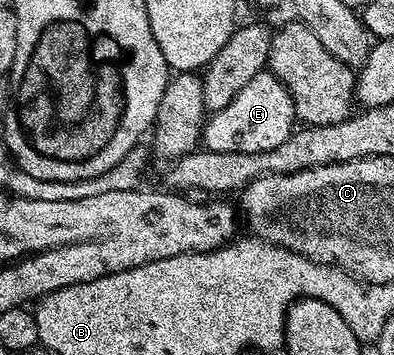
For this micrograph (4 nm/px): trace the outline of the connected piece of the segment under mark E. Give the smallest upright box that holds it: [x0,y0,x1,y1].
[202,70,297,152]

